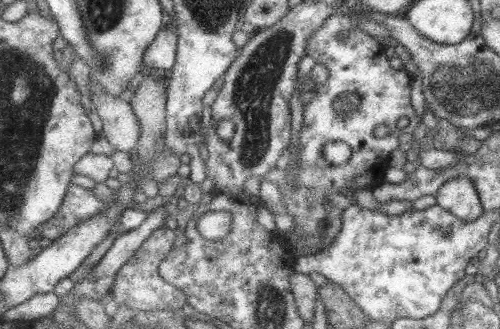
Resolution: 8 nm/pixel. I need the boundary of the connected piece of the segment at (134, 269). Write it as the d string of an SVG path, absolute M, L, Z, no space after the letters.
M164 226L157 229L152 237L144 242L144 245L140 247L140 251L120 269L120 273L116 277L115 287L113 288L115 295L113 307L126 306L126 308L132 307L134 310L147 312L182 309L189 303L187 293L170 283L161 274L161 266L172 253L172 250L175 249L176 237L178 237L176 229Z

